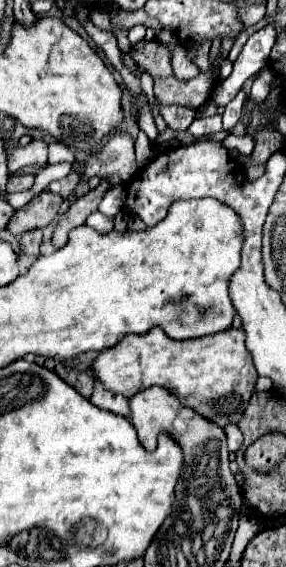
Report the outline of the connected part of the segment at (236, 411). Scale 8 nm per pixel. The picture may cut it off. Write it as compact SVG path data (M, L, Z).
M153 327L143 337L125 335L113 347L101 351L91 367L93 377L109 391L131 399L139 391L159 385L173 393L183 405L221 427L227 423L239 423L257 381L257 371L245 347L243 329L231 329L221 335L191 341L175 341L167 337L161 327Z

